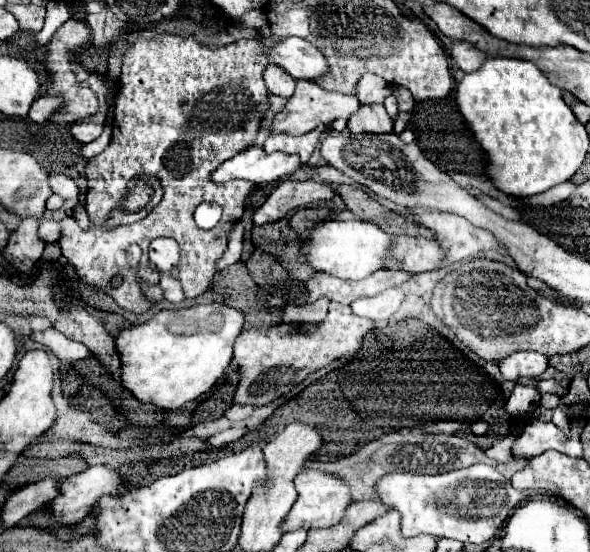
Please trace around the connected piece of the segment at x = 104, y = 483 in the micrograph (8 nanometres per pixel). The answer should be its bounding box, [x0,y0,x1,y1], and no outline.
[47,466,125,526]

